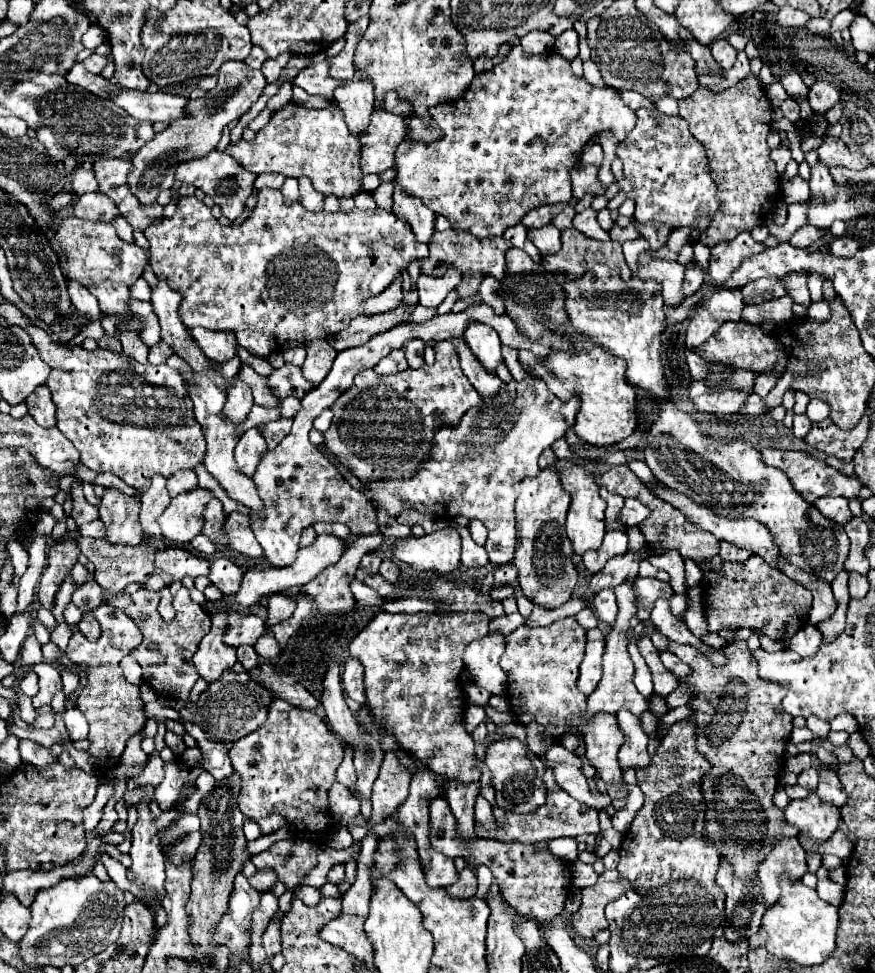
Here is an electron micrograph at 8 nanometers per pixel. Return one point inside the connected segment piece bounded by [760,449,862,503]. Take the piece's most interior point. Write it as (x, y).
(812, 478)

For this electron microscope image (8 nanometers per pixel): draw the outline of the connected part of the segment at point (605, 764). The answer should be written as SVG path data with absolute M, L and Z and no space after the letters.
M602 713L594 717L588 725L584 743L586 743L586 759L596 767L598 777L606 785L620 785L622 771L620 771L616 753L624 743L624 735L618 729L616 715Z

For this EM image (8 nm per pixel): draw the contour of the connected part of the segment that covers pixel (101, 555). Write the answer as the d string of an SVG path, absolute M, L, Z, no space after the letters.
M66 531L64 537L56 537L54 541L76 541L78 549L94 563L96 567L96 583L106 589L110 595L120 593L130 583L146 583L152 569L154 569L154 553L156 553L156 541L144 539L140 545L122 545L122 543L108 543L106 539L90 539L82 537L78 531Z

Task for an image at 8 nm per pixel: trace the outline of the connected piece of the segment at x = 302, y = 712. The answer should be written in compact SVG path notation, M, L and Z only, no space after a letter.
M274 699L266 725L244 735L230 749L232 767L240 775L238 809L250 819L278 813L286 817L294 831L310 839L320 839L320 835L326 833L324 829L332 823L328 813L328 791L336 783L336 769L342 757L344 743L328 731L318 713Z

